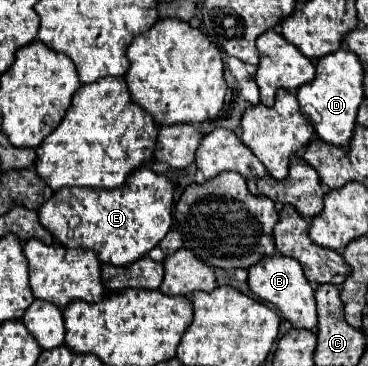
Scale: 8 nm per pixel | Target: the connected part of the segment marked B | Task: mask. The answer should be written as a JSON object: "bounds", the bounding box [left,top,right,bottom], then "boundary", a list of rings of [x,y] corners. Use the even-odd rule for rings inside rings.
{"bounds":[249,255,317,329],"boundary":[[[271,255],[269,259],[261,259],[261,263],[255,263],[249,267],[249,289],[253,295],[257,295],[261,301],[273,305],[293,327],[297,329],[315,329],[317,325],[317,311],[315,311],[315,297],[313,287],[303,275],[303,269],[297,259],[283,257],[283,255]]]}

